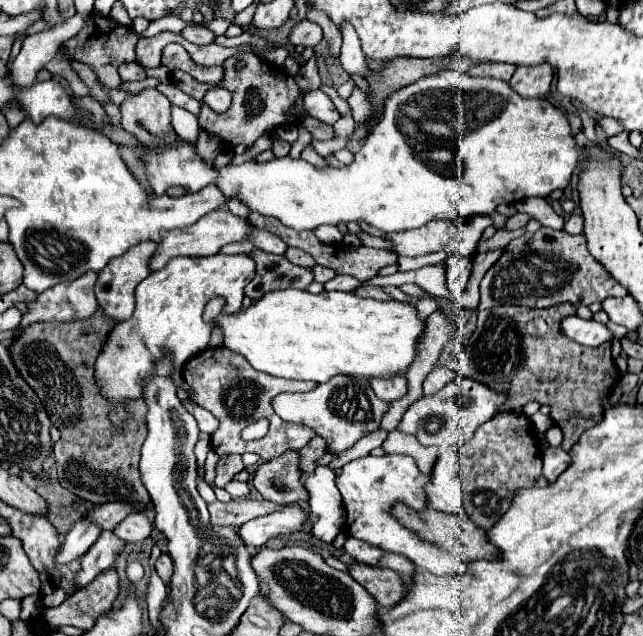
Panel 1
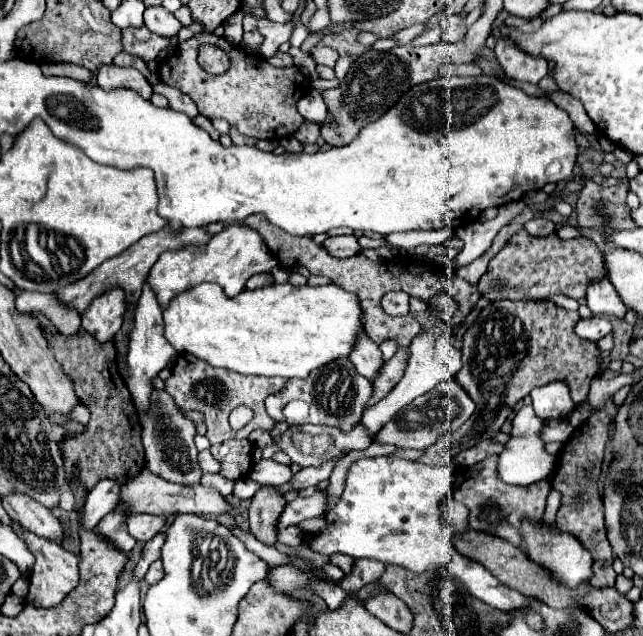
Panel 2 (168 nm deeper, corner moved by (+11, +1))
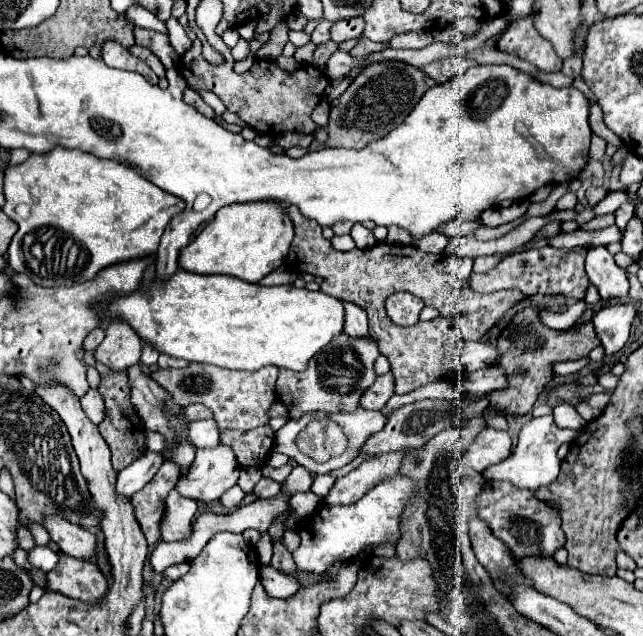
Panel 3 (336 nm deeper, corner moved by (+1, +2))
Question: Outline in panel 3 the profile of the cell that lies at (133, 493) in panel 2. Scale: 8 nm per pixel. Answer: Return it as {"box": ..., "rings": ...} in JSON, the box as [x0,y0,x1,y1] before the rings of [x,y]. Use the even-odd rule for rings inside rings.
{"box":[174,446,240,504],"rings":[[[228,446],[200,448],[190,472],[176,482],[174,490],[202,504],[212,504],[236,484],[238,474],[240,464]]]}

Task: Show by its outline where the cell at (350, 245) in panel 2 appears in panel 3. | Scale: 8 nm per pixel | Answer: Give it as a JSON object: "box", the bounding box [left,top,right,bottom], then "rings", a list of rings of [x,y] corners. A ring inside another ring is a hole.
{"box":[332,236,356,252],"rings":[[[334,236],[332,238],[332,246],[336,250],[340,250],[340,252],[348,252],[348,250],[354,250],[356,248],[352,236]]]}

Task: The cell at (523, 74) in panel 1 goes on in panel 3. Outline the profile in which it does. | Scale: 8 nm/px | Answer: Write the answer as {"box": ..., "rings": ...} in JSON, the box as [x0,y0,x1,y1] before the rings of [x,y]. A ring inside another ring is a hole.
{"box":[496,18,562,72],"rings":[[[532,18],[512,22],[496,46],[534,64],[540,72],[560,72],[562,68],[562,60],[556,56],[552,44],[536,32]]]}

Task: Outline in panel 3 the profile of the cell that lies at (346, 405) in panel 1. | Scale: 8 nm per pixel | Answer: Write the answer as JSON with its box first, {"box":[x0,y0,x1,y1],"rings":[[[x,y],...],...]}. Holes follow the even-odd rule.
{"box":[276,334,378,418],"rings":[[[346,334],[336,336],[322,352],[318,352],[304,372],[280,370],[276,382],[278,400],[286,406],[290,418],[300,418],[306,412],[354,412],[358,408],[358,400],[362,392],[370,388],[376,380],[374,360],[378,358],[376,342],[364,338],[350,338]]]}

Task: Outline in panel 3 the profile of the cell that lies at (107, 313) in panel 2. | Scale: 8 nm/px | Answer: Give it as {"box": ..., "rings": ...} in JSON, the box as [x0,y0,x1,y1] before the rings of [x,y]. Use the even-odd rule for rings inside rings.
{"box":[94,320,142,370],"rings":[[[110,320],[106,326],[106,338],[96,348],[94,358],[112,370],[126,370],[132,364],[138,364],[140,350],[142,340],[138,340],[134,328],[122,320]]]}

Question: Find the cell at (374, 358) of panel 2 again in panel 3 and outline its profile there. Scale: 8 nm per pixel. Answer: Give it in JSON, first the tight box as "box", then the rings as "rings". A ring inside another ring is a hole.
{"box":[344,302,370,338],"rings":[[[344,302],[344,310],[346,310],[346,322],[344,322],[344,332],[350,338],[370,338],[368,332],[368,318],[366,312],[362,308],[358,308],[356,304]]]}

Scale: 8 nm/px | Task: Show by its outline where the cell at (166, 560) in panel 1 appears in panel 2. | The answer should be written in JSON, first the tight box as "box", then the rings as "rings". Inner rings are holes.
{"box":[144,561,164,585],"rings":[[[154,561],[154,563],[150,565],[150,569],[148,569],[148,573],[146,573],[146,577],[144,577],[144,579],[146,579],[150,585],[154,585],[154,583],[158,583],[162,577],[164,577],[162,561]]]}

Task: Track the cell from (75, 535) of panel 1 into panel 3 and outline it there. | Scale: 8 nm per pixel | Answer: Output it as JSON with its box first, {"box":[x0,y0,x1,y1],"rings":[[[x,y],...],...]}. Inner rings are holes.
{"box":[116,452,162,498],"rings":[[[146,452],[144,456],[140,456],[140,460],[118,472],[116,494],[130,498],[138,490],[142,490],[144,484],[154,478],[160,464],[162,464],[162,456],[156,452]]]}

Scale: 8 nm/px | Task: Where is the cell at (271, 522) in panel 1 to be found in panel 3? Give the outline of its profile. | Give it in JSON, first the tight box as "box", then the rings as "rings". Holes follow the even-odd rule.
{"box":[322,452,404,504],"rings":[[[402,452],[380,454],[374,460],[360,464],[356,470],[338,478],[322,502],[324,504],[354,504],[362,494],[366,494],[382,478],[396,474],[400,470],[402,456],[404,456]]]}

